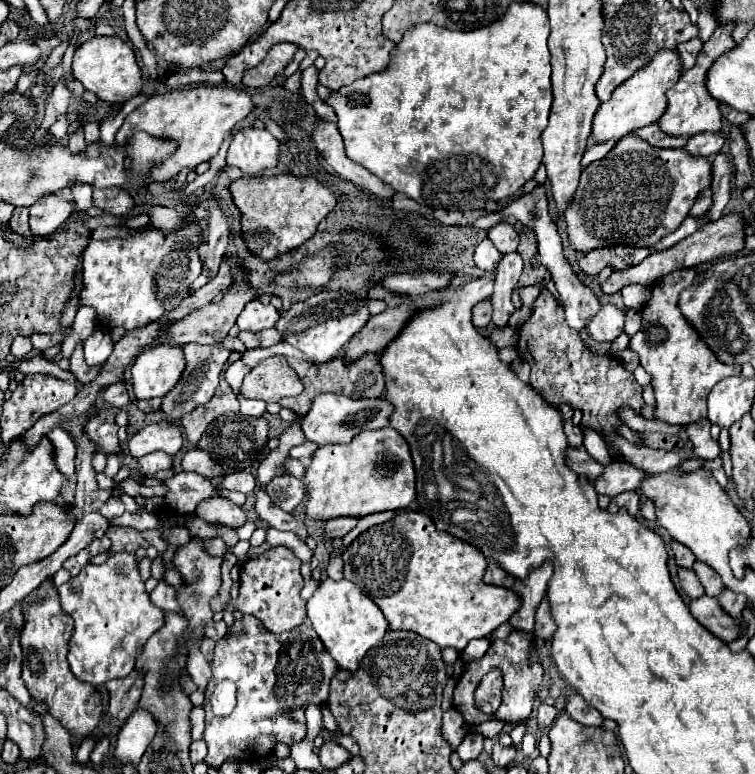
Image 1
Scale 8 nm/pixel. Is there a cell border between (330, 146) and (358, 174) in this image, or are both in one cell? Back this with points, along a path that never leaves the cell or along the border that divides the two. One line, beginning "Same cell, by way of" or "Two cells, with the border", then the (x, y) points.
Same cell, by way of (343, 161)

